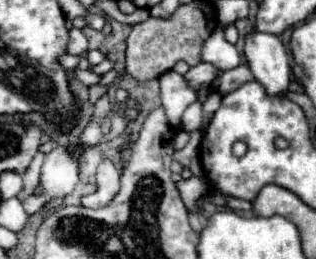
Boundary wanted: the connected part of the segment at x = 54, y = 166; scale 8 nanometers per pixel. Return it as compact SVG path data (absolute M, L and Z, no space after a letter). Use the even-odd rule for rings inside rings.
M53 149L41 167L41 179L39 179L39 193L31 193L25 197L23 207L29 215L37 213L45 203L53 199L67 197L79 181L77 163L67 153L67 149Z

